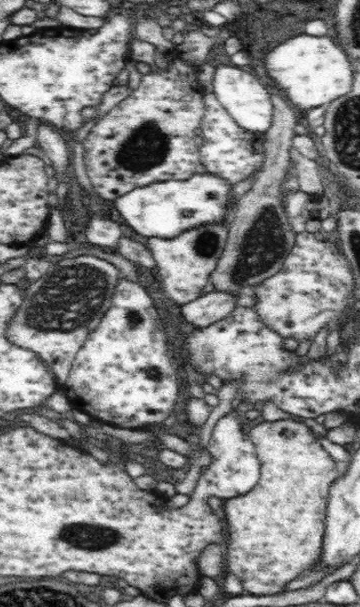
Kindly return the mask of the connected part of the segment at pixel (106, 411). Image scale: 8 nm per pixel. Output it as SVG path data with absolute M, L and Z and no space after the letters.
M122 279L115 287L111 307L100 319L99 327L90 331L81 349L72 359L67 381L61 386L62 392L70 400L74 409L89 413L95 420L117 425L123 429L147 428L147 425L170 422L169 411L173 413L179 401L179 381L177 373L167 355L167 339L163 331L161 314L149 293L137 282Z

